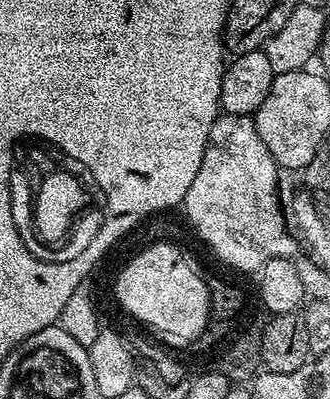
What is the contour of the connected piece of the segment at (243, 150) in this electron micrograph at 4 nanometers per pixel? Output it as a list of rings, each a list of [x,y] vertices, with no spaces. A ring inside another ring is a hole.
[[[226,113],[220,114],[219,118],[216,119],[215,124],[213,125],[213,129],[209,133],[209,141],[205,145],[205,157],[201,157],[201,169],[197,169],[197,177],[193,177],[193,185],[189,185],[189,193],[185,193],[185,197],[183,198],[182,204],[181,204],[181,211],[184,211],[185,214],[187,214],[187,219],[189,222],[191,222],[191,227],[193,230],[196,231],[197,234],[200,235],[201,238],[203,238],[203,241],[201,241],[202,246],[204,248],[207,248],[209,250],[212,250],[214,252],[218,252],[218,256],[220,258],[220,264],[228,265],[231,267],[236,267],[239,271],[252,271],[252,273],[258,272],[270,259],[295,259],[296,256],[298,256],[299,251],[299,245],[301,249],[301,243],[298,238],[293,234],[291,236],[291,231],[289,228],[287,228],[287,223],[285,220],[283,220],[283,211],[281,208],[279,208],[279,175],[281,175],[280,168],[276,166],[276,163],[274,161],[273,156],[270,155],[269,149],[265,147],[264,141],[261,141],[261,137],[258,136],[257,129],[255,128],[255,120],[250,115],[228,115]]]

